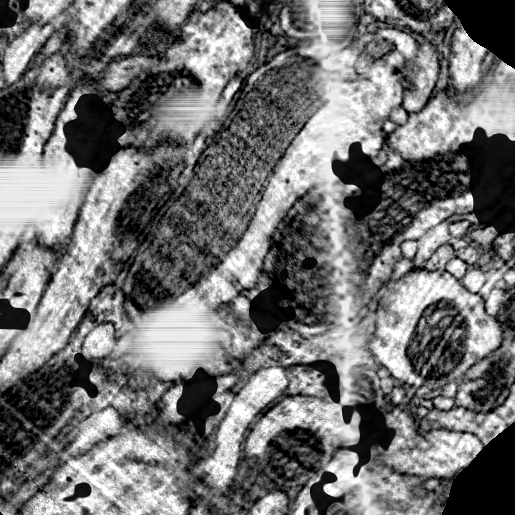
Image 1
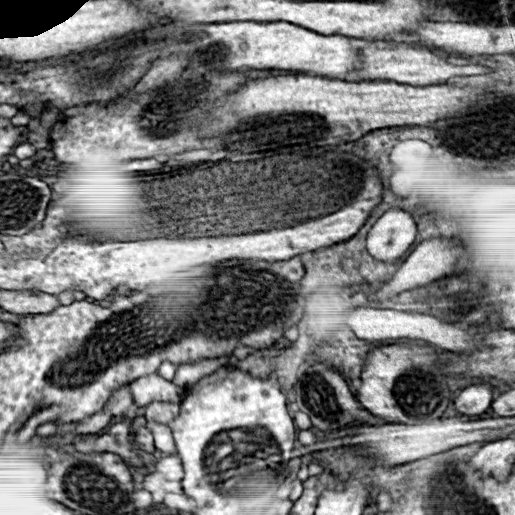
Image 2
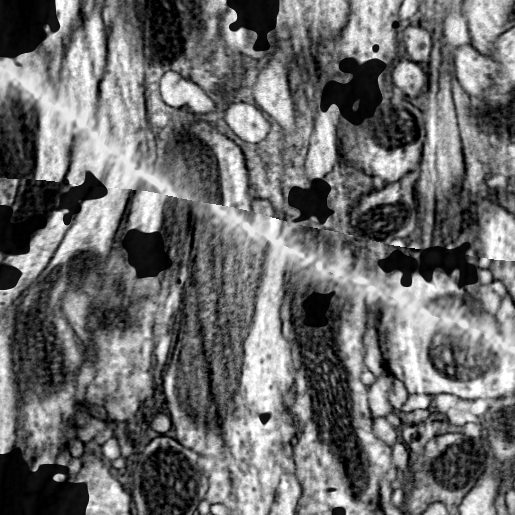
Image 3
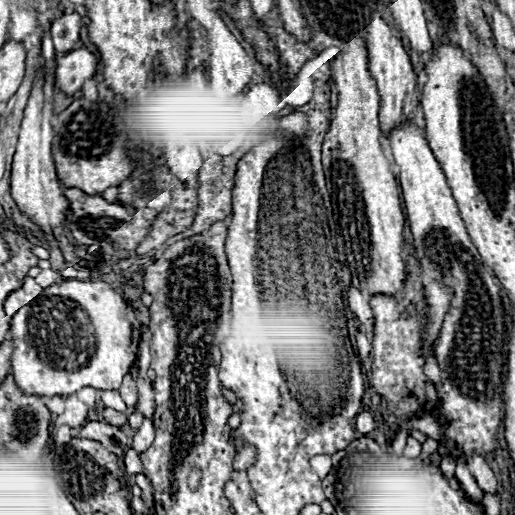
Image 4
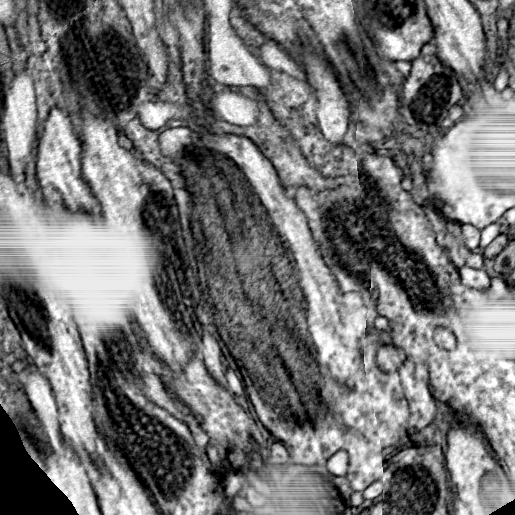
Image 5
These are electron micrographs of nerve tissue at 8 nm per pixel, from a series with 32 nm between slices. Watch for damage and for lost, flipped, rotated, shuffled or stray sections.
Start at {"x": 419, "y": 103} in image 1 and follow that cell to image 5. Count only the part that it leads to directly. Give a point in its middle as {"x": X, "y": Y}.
{"x": 422, "y": 410}

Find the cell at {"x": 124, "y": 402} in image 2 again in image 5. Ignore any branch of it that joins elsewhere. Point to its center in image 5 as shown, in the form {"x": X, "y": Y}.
{"x": 480, "y": 280}

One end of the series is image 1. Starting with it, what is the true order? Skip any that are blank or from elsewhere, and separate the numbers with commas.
1, 2, 3, 4, 5

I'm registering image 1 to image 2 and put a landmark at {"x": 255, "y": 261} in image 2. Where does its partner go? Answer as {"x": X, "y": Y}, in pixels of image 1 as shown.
{"x": 269, "y": 258}

